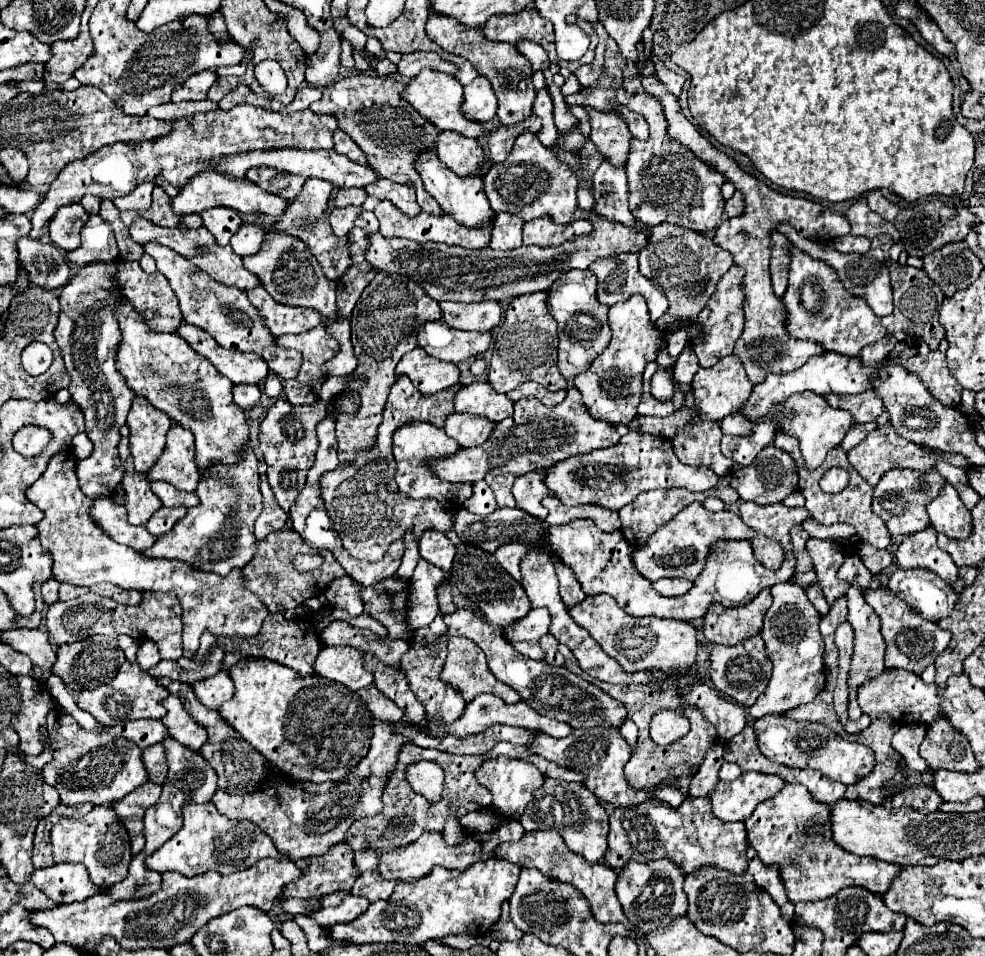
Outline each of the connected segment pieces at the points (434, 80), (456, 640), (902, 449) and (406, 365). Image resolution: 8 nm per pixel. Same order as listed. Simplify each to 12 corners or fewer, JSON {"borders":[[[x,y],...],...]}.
{"borders":[[[420,71],[406,101],[440,131],[480,139],[484,123],[462,111],[464,89],[450,73]],[[462,637],[448,639],[440,681],[466,703],[480,693],[518,703],[520,695],[486,667],[484,651]],[[890,425],[848,451],[872,487],[890,469],[960,469],[968,459],[902,439]],[[422,347],[400,359],[420,393],[438,393],[458,383],[460,369],[430,357]]]}

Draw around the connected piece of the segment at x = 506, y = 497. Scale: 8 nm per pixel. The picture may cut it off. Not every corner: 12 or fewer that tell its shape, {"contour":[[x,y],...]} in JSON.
{"contour":[[486,475],[498,507],[516,507],[514,475]]}

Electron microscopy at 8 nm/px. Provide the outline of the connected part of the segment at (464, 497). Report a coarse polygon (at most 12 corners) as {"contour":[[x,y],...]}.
{"contour":[[430,423],[394,431],[398,489],[448,511],[472,497],[472,483],[448,483],[428,467],[458,443]]}

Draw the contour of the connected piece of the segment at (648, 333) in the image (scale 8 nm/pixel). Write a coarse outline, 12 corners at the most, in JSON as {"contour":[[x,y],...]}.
{"contour":[[640,293],[612,305],[610,345],[574,387],[628,425],[666,333]]}

